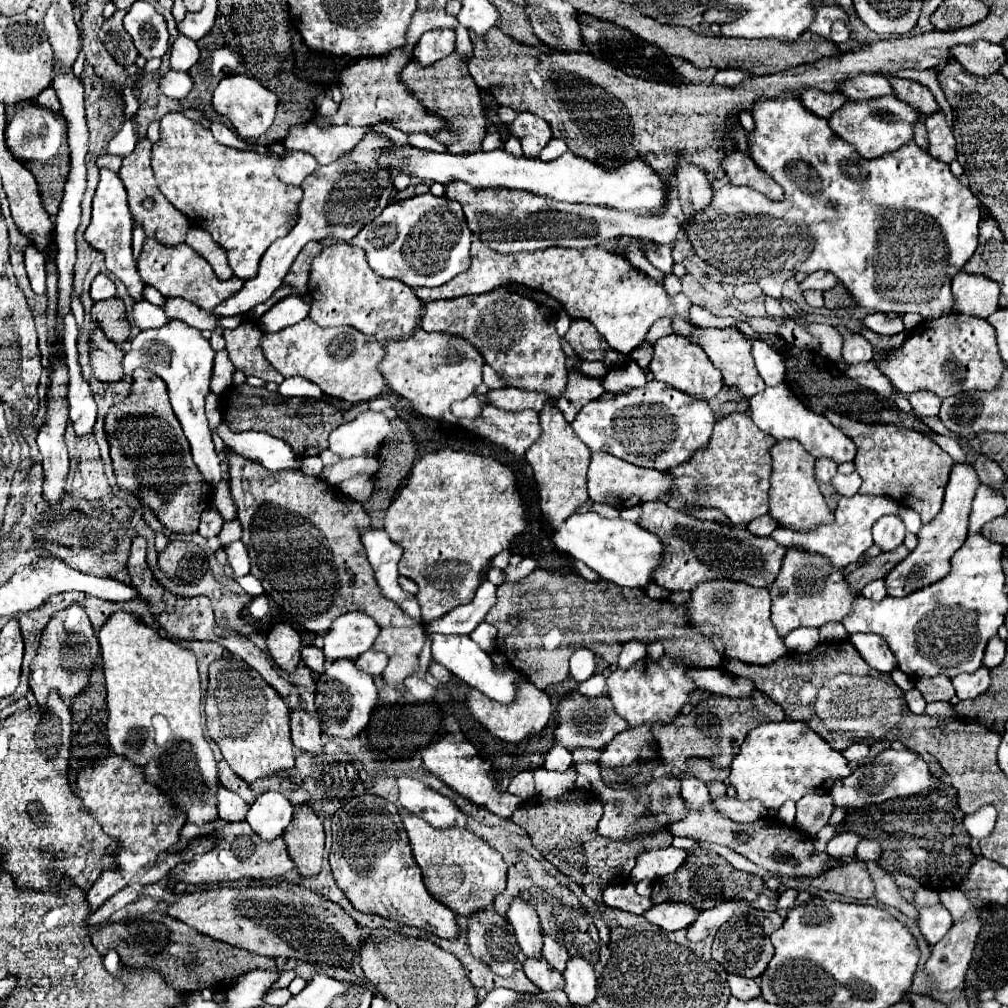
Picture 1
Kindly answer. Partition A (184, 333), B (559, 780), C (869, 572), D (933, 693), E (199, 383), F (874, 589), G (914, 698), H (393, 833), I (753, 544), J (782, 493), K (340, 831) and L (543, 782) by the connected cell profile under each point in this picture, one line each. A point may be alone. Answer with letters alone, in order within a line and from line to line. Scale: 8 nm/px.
A E
B L
C
D
F
G
H K
I
J

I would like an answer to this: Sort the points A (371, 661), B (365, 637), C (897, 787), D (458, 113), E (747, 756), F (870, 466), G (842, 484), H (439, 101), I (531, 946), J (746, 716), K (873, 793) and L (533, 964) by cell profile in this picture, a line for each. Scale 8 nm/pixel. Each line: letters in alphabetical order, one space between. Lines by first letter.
A
B
C K
D H
E
F
G
I
J
L

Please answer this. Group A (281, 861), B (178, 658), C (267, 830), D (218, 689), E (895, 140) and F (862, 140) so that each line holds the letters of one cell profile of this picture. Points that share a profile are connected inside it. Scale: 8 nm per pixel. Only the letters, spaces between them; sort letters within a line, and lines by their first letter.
A
B
C
D
E F

